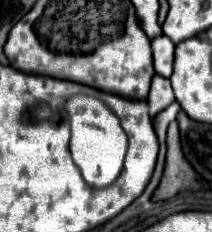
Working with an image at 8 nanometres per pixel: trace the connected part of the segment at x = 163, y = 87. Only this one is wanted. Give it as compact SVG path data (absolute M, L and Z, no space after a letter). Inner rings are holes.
M156 74L152 78L150 94L148 94L146 100L148 100L148 106L150 106L150 116L156 116L160 110L164 110L168 104L172 104L174 102L174 92L172 92L170 80Z

